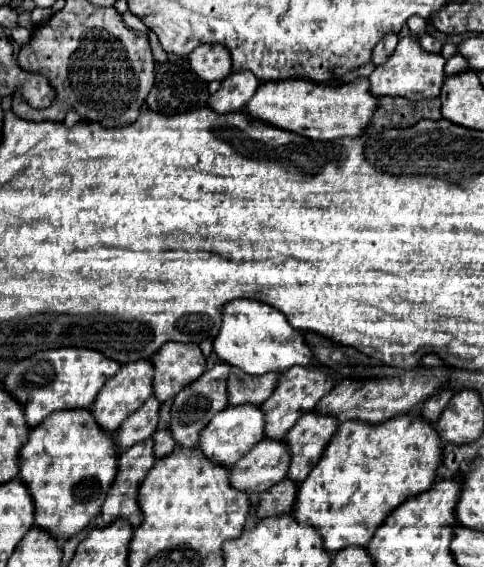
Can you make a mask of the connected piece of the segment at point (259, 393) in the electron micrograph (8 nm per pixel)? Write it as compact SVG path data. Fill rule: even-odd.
M232 368L232 378L228 382L230 388L230 406L240 406L244 402L262 404L276 390L280 374L264 374L260 378L252 374L244 374L242 370Z

